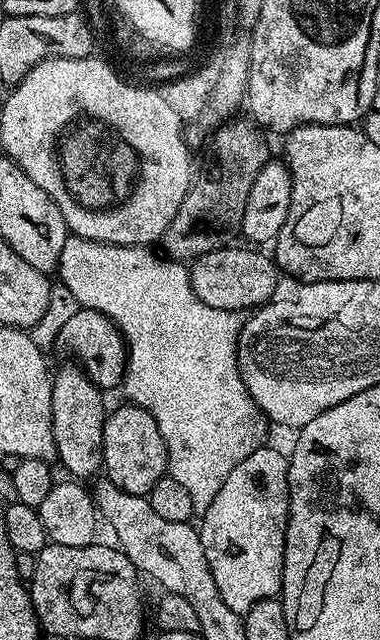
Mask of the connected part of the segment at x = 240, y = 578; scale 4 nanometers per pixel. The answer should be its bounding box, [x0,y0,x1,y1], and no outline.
[198,444,290,616]

